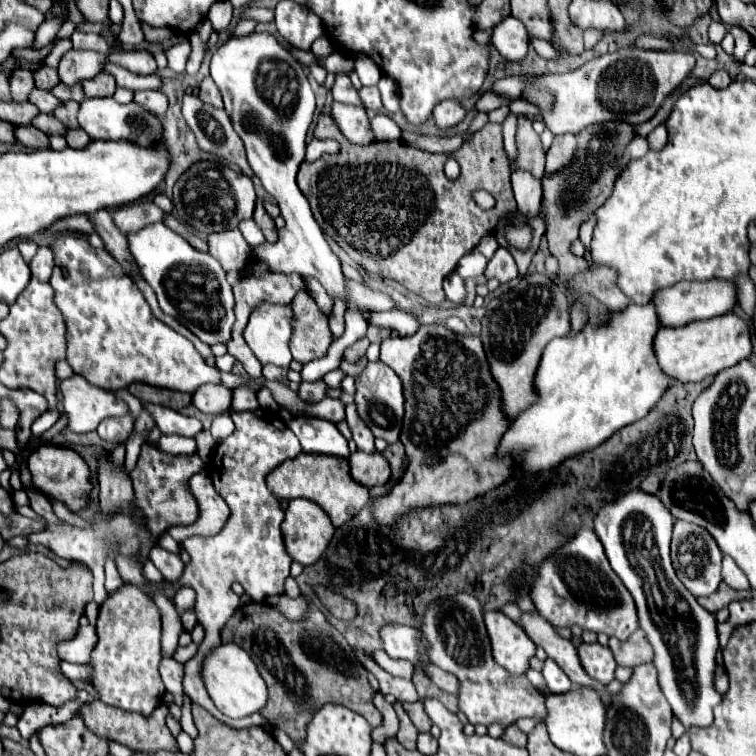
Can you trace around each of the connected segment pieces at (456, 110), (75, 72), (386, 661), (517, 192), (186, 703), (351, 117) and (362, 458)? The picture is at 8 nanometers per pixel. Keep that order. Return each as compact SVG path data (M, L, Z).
M444 99L434 107L434 121L440 129L450 129L454 125L458 125L466 115L466 109L460 101L452 101L452 99Z
M72 49L64 53L58 65L58 75L64 85L74 85L84 79L92 79L102 71L102 65L108 61L104 53L96 51L78 51Z
M376 651L374 653L374 661L388 671L394 677L402 677L402 679L412 679L414 677L414 665L410 661L404 659L390 659L384 651Z
M516 169L516 173L512 173L512 189L518 203L518 215L526 219L536 217L540 213L540 201L542 201L540 181L530 173Z
M183 695L183 706L181 708L182 715L180 718L180 725L184 732L188 733L192 739L198 736L197 728L193 721L193 716L191 712L191 700L187 695Z
M332 103L332 117L348 141L356 145L368 145L374 141L366 109L344 103Z
M356 451L350 455L350 473L354 477L354 481L366 485L366 487L374 487L374 485L384 485L390 479L390 465L388 459L380 453L362 453Z

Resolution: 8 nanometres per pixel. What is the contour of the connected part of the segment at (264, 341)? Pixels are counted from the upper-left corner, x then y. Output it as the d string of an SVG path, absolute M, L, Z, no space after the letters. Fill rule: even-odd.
M262 301L252 309L250 321L244 331L244 339L258 357L258 361L288 367L290 357L290 335L292 335L294 311L292 305L276 305Z

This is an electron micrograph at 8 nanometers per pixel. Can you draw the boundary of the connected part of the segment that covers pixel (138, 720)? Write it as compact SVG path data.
M90 701L90 703L84 703L80 707L80 713L84 715L84 723L88 725L88 729L92 729L96 735L100 737L108 737L112 741L118 741L126 747L130 747L132 751L140 751L140 753L154 753L154 751L180 751L178 745L176 745L176 739L170 735L164 719L168 715L168 707L162 703L150 717L142 717L138 713L128 713L128 711L122 711L118 707L108 707L100 701Z

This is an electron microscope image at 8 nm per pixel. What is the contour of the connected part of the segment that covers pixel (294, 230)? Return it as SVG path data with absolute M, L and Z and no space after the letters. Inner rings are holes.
M250 33L246 37L234 37L224 41L212 55L212 63L210 63L210 75L214 79L214 83L218 85L222 99L224 99L224 109L236 129L236 133L240 135L240 139L246 145L246 153L248 153L248 163L252 167L252 171L260 177L264 189L278 201L278 207L282 211L282 217L286 219L286 227L278 233L278 241L270 247L256 247L252 251L252 255L256 257L258 265L254 269L258 271L280 271L280 273L300 273L302 277L314 277L316 281L320 281L320 285L324 285L326 293L332 299L342 299L346 303L348 309L356 309L362 313L362 317L368 321L370 319L370 309L360 309L356 305L352 305L352 301L348 301L348 293L346 293L346 277L342 275L340 269L340 259L332 253L326 237L322 235L320 225L316 223L308 199L302 195L302 191L296 185L296 173L300 163L304 161L306 155L306 133L308 127L312 123L312 115L316 109L316 99L314 93L310 89L308 77L304 73L304 67L300 61L296 61L290 51L286 47L282 47L278 43L278 39L270 33Z

